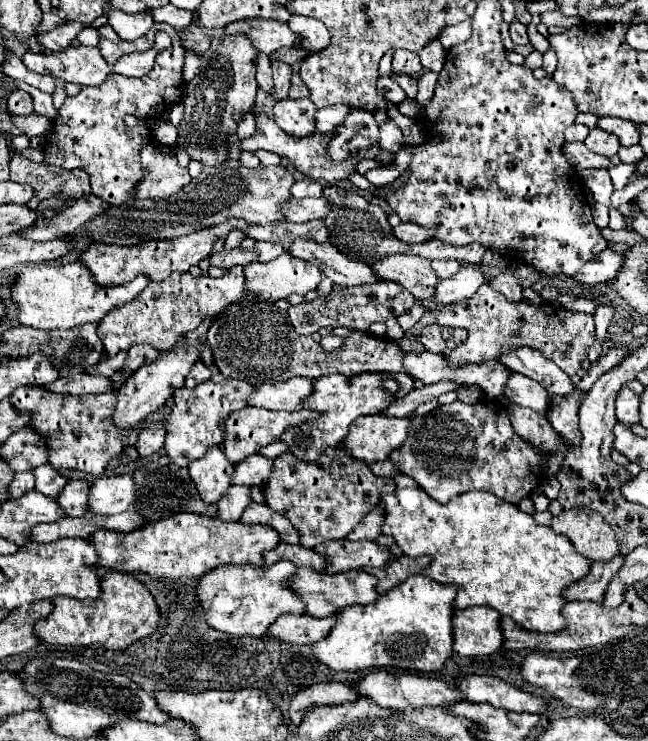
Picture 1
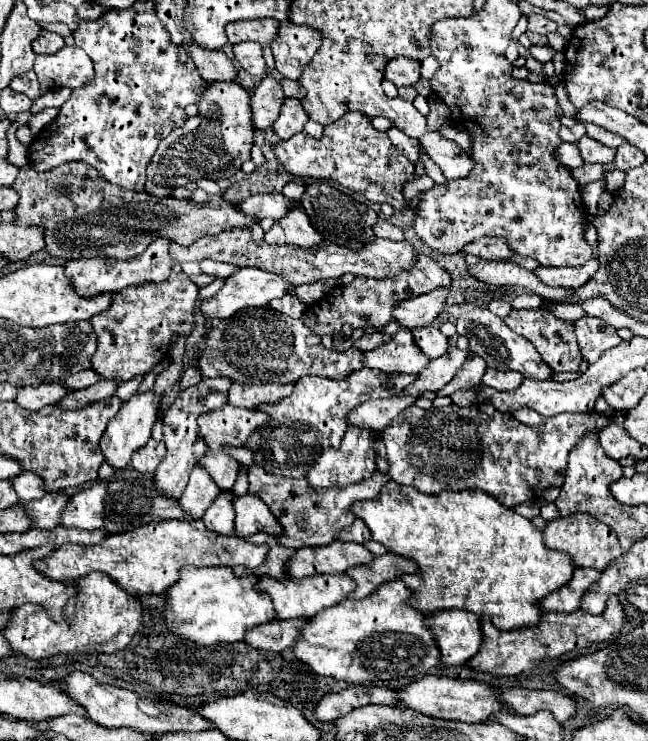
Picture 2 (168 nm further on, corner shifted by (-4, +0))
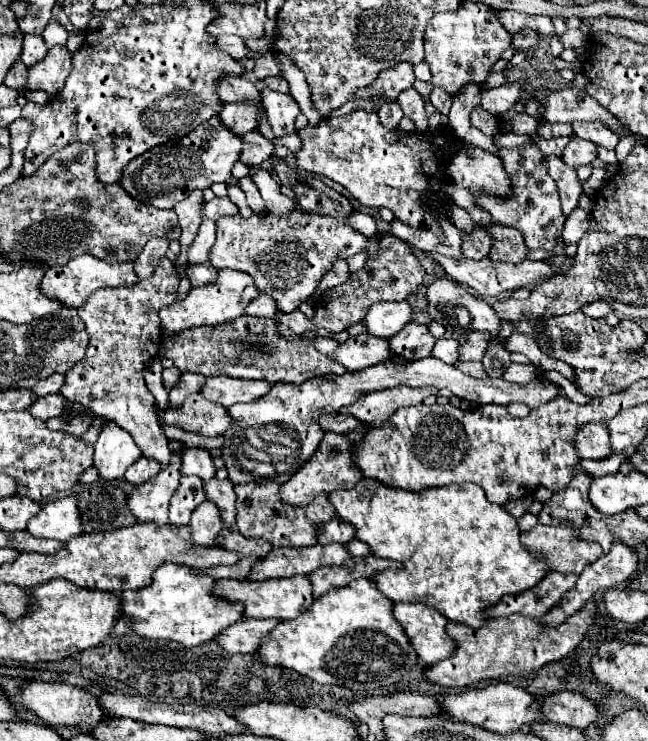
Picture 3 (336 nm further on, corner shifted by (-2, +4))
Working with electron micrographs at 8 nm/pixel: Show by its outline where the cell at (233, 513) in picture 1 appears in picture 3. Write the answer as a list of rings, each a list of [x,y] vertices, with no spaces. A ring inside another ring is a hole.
[[[211,500],[199,504],[193,512],[189,526],[191,526],[191,540],[195,544],[213,546],[219,532],[223,530],[223,520],[217,504],[213,504]]]

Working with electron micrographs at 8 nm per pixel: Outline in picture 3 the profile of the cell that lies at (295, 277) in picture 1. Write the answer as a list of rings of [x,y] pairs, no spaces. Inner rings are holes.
[[[219,270],[219,278],[213,284],[191,288],[183,302],[173,302],[171,306],[163,308],[159,312],[161,324],[165,332],[181,332],[187,328],[233,322],[237,316],[245,314],[245,308],[249,306],[251,300],[255,300],[255,296],[259,296],[259,290],[255,290],[255,282],[251,274],[243,274],[239,270]]]

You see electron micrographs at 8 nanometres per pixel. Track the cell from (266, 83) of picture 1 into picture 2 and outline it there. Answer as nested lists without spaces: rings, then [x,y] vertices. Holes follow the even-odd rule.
[[[257,42],[233,44],[233,54],[239,66],[247,70],[249,74],[259,76],[259,78],[265,74],[265,60],[261,56],[261,46],[257,46]]]

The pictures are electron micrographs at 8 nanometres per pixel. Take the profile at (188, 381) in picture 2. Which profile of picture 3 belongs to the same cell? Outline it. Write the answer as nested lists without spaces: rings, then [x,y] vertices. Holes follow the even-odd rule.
[[[171,366],[171,368],[163,370],[163,386],[165,386],[167,390],[171,390],[171,386],[173,386],[179,378],[181,378],[181,370],[179,370],[179,368]]]

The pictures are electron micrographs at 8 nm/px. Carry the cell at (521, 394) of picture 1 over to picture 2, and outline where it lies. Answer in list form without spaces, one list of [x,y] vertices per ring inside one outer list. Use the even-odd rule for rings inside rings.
[[[487,368],[483,382],[487,386],[497,388],[497,390],[515,390],[523,382],[523,374],[517,374],[517,372],[511,372],[511,370],[501,372],[501,370],[495,370],[495,368]]]

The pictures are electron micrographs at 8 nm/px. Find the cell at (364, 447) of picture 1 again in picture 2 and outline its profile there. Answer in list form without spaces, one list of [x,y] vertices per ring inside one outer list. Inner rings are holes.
[[[347,428],[341,446],[323,450],[319,460],[315,462],[315,466],[307,472],[307,482],[313,490],[323,490],[323,488],[343,488],[349,486],[353,482],[361,482],[365,478],[369,478],[375,472],[375,454],[373,454],[373,440],[379,438],[379,434],[369,434],[369,430],[361,430],[361,428]]]

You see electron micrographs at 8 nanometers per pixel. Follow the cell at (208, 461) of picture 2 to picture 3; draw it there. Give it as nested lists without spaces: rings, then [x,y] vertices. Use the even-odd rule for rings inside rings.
[[[185,448],[183,450],[181,474],[185,474],[185,476],[195,474],[195,476],[201,476],[203,480],[211,480],[211,478],[215,478],[215,472],[217,472],[217,468],[207,450],[203,450],[203,448]]]

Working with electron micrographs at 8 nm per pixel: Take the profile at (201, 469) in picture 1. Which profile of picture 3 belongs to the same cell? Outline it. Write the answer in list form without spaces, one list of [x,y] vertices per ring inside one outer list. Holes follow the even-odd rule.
[[[183,476],[177,492],[171,498],[169,522],[171,524],[189,524],[193,510],[205,500],[203,480],[199,476]]]

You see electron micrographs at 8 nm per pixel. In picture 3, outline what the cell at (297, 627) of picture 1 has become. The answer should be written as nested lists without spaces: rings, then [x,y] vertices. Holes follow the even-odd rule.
[[[243,618],[223,630],[217,636],[217,642],[221,648],[225,648],[231,654],[247,654],[247,652],[257,652],[259,642],[279,624],[281,620],[277,618]]]

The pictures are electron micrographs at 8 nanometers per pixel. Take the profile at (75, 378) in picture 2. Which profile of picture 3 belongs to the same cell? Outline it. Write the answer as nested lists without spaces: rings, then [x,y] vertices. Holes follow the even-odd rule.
[[[51,374],[49,378],[37,382],[31,390],[37,394],[37,396],[47,396],[47,394],[55,394],[55,392],[61,392],[61,386],[65,382],[65,376],[63,374]]]

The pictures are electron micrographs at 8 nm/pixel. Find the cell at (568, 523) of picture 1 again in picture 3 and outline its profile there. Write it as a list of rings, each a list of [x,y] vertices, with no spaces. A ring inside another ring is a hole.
[[[571,522],[555,526],[537,524],[533,530],[521,534],[521,542],[547,560],[547,566],[565,574],[581,574],[585,566],[595,562],[603,548],[595,542],[579,538]]]

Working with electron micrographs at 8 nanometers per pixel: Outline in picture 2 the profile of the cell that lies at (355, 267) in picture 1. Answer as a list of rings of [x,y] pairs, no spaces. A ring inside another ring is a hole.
[[[293,206],[281,220],[279,220],[283,232],[285,232],[285,242],[287,244],[295,244],[301,248],[313,248],[317,246],[317,242],[321,242],[321,234],[317,234],[317,230],[311,226],[309,216],[299,208]]]

